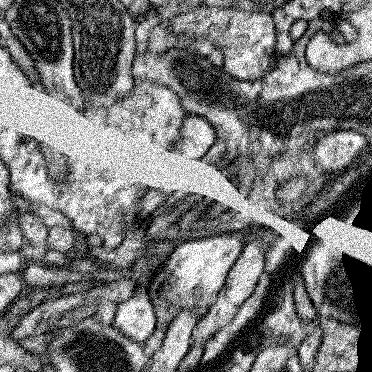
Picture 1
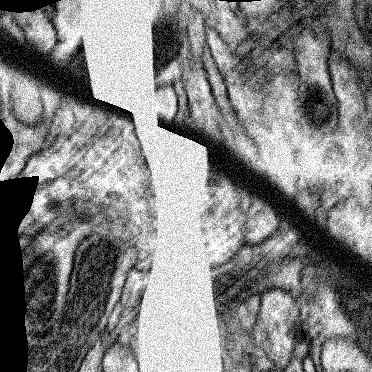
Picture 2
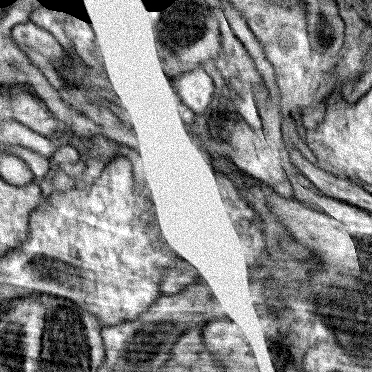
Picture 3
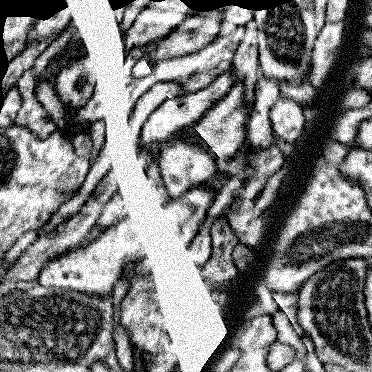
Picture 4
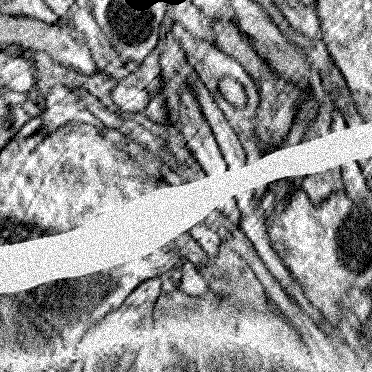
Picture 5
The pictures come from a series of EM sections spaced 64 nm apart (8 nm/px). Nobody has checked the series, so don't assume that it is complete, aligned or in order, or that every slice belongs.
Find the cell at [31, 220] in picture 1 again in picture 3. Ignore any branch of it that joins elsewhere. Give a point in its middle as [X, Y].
[63, 183]

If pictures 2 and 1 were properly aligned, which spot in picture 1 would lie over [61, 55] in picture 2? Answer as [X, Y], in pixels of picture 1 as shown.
[67, 368]

